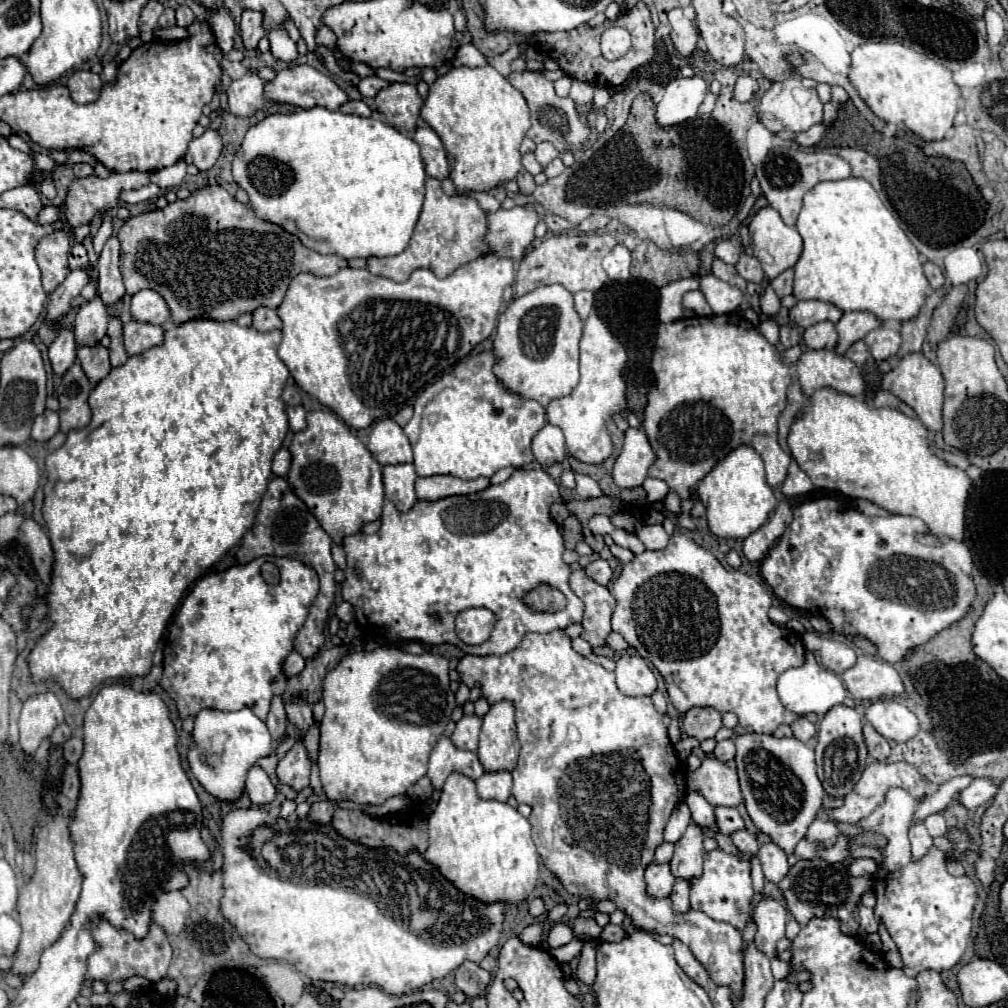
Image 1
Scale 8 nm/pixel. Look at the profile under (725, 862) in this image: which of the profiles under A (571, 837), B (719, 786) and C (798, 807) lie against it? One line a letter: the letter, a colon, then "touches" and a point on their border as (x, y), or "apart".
A: touches (716, 920)
B: apart
C: apart

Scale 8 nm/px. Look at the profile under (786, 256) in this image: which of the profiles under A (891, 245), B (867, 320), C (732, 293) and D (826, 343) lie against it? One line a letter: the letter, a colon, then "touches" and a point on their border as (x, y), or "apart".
A: touches (802, 244)
B: apart
C: apart
D: apart

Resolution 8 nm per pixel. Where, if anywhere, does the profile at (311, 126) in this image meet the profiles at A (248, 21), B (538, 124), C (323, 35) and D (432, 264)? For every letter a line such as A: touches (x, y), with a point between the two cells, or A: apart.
A: apart
B: apart
C: apart
D: touches (413, 230)

